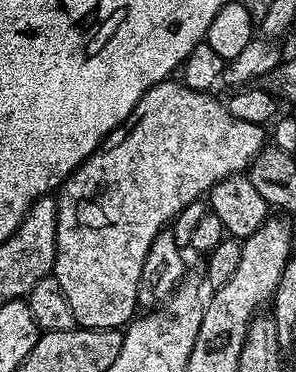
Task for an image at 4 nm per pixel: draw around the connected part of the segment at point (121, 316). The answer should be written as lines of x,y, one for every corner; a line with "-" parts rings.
167,81
157,83
155,87
149,87
144,93
144,97
140,97
136,109
132,109
132,113
122,122
122,126
102,140
102,146
96,148
69,175
57,192
58,225
56,227
56,241
58,242
58,248
56,249
52,274
56,277
56,281
60,281
65,295
68,296
68,305
72,305
72,317
76,317
78,327
93,327
95,331
125,328
135,318
136,312
134,310
137,309
138,311
140,307
138,286
144,269
144,257
148,257
148,249
152,249
152,241
156,241
158,234
167,225
173,224
174,220
178,218
178,214
188,205
192,205
192,201
202,199
217,183
224,181
228,176
245,172
254,162
254,158
262,152
263,147
267,146
268,131
265,126
252,125
252,121
240,121
236,117
232,117
232,113
226,107
225,102
221,98
219,100
213,99
212,96
213,94
187,87
181,81

